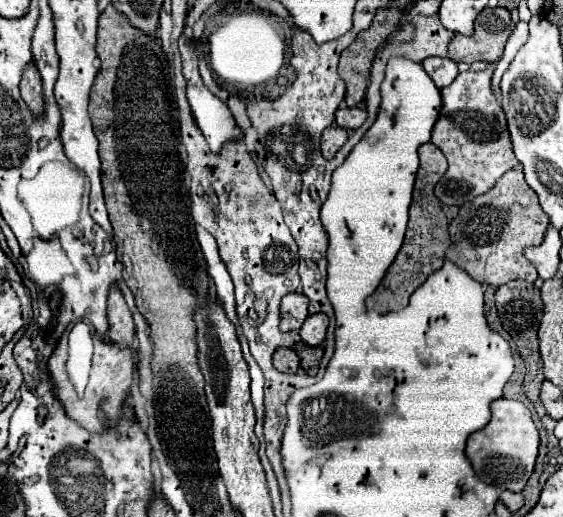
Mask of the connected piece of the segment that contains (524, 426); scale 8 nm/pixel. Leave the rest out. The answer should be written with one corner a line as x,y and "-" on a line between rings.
499,398
491,404
491,410
491,422
483,430
469,436
465,450
467,458
471,460
477,476
487,484
501,486
511,492
521,492
535,468
539,454
539,430
535,428
531,412
523,402

